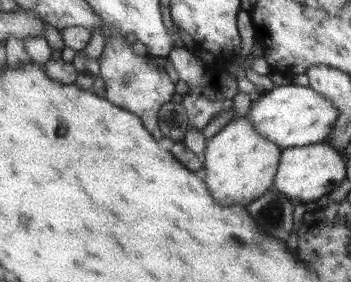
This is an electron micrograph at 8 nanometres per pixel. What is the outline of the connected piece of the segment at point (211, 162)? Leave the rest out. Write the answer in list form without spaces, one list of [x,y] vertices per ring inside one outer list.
[[[238,118],[228,122],[216,136],[212,136],[206,142],[206,152],[204,152],[204,182],[210,190],[210,196],[216,204],[232,206],[248,206],[252,200],[264,196],[266,190],[274,186],[274,176],[280,164],[282,150],[260,136],[254,126],[250,124],[250,118]]]

